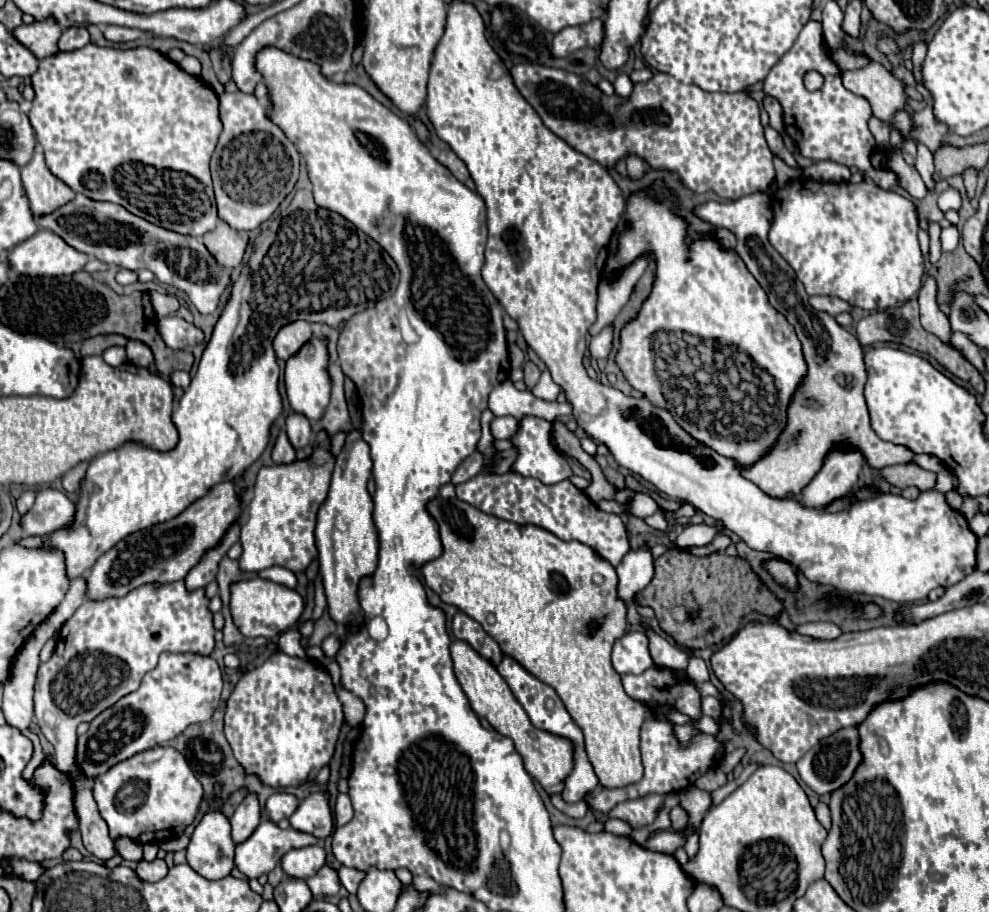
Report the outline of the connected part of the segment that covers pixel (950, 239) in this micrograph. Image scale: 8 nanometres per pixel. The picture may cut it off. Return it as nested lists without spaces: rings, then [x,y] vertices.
[[[954,225],[942,229],[942,235],[940,235],[940,241],[942,241],[942,251],[954,251],[958,246],[958,239],[960,239],[960,233]]]

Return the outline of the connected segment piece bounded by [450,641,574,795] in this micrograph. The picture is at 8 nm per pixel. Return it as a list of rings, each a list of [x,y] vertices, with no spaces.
[[[454,641],[450,645],[450,653],[454,661],[456,679],[462,691],[466,693],[470,707],[476,711],[476,715],[484,717],[498,733],[514,741],[514,747],[518,755],[522,757],[526,771],[544,787],[548,795],[560,795],[564,789],[564,777],[572,773],[572,753],[574,753],[572,741],[568,741],[566,737],[556,737],[554,733],[536,729],[530,723],[524,707],[516,701],[510,687],[498,673],[498,669],[480,653],[476,653],[466,641]]]

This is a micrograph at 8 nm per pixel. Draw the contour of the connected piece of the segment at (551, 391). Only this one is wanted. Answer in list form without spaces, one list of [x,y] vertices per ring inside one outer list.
[[[548,369],[542,371],[542,377],[540,377],[540,381],[532,387],[532,393],[534,393],[538,399],[544,399],[544,401],[556,401],[556,397],[558,397],[560,393],[560,387],[552,381]]]

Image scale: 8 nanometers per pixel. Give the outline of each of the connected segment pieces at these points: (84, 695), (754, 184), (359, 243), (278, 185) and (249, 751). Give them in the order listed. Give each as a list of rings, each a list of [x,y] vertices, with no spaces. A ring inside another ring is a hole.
[[[174,581],[168,585],[142,585],[140,589],[132,589],[132,593],[126,593],[124,597],[108,597],[104,601],[92,601],[86,599],[76,613],[62,625],[60,639],[58,639],[58,651],[44,663],[44,695],[36,699],[34,717],[44,733],[44,737],[54,745],[54,759],[56,767],[64,773],[68,773],[74,779],[74,805],[80,819],[80,833],[84,847],[96,855],[102,861],[108,861],[120,853],[122,859],[128,861],[140,861],[142,859],[142,843],[132,841],[130,837],[118,837],[116,849],[114,841],[108,835],[108,825],[100,817],[96,809],[96,801],[92,797],[92,787],[82,775],[82,771],[74,763],[76,755],[76,727],[80,723],[90,723],[96,715],[100,715],[104,709],[110,709],[120,697],[136,691],[140,687],[142,677],[156,669],[158,657],[162,651],[170,653],[196,653],[196,655],[210,655],[214,651],[214,625],[212,625],[212,613],[208,609],[210,599],[206,597],[204,589],[188,591],[184,581]]]
[[[516,65],[510,73],[518,91],[536,109],[544,125],[552,133],[562,137],[570,147],[598,161],[602,167],[616,167],[620,159],[636,155],[656,171],[676,173],[676,177],[686,189],[694,193],[714,191],[724,199],[740,199],[750,193],[766,191],[774,181],[774,155],[768,149],[768,143],[764,141],[760,105],[746,93],[714,95],[702,91],[696,85],[684,85],[668,73],[654,73],[650,81],[634,85],[632,95],[624,99],[616,93],[604,95],[582,75],[562,69],[552,69],[544,65]]]
[[[310,189],[296,191],[292,203],[278,211],[270,225],[256,237],[250,261],[232,283],[230,299],[226,301],[212,337],[204,347],[196,375],[172,413],[172,423],[178,429],[178,445],[170,451],[156,451],[128,441],[118,449],[94,457],[80,487],[80,501],[76,505],[76,521],[72,527],[60,529],[44,539],[26,537],[20,543],[24,547],[54,547],[64,551],[68,579],[76,579],[126,535],[180,515],[188,505],[192,505],[192,501],[204,497],[204,493],[214,485],[238,477],[262,455],[270,441],[270,427],[282,413],[282,397],[278,393],[280,367],[272,349],[272,337],[276,337],[286,323],[298,319],[324,323],[336,329],[352,315],[394,295],[398,279],[400,273],[396,263],[374,239],[342,215],[318,207]]]
[[[240,91],[222,93],[220,119],[224,123],[224,131],[218,139],[218,145],[210,163],[214,193],[218,203],[218,217],[224,223],[228,223],[232,229],[252,231],[260,223],[264,223],[278,209],[282,199],[294,189],[294,183],[298,179],[300,155],[294,143],[284,135],[284,131],[272,123],[266,107],[262,107],[254,95],[246,95]],[[238,149],[258,149],[258,153],[252,153],[246,165],[238,161],[232,163],[232,151],[238,151]],[[258,171],[266,173],[266,177],[264,179],[258,177]]]
[[[274,653],[260,667],[246,673],[234,687],[226,705],[224,733],[236,759],[248,773],[258,775],[262,783],[270,787],[292,787],[316,779],[318,771],[330,763],[342,723],[342,705],[334,693],[328,671],[312,661],[288,657],[286,653]]]

